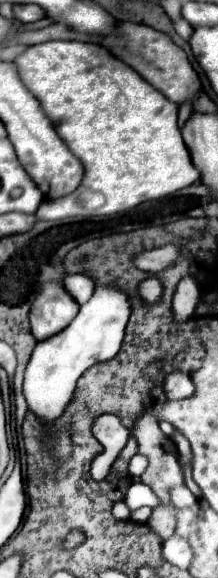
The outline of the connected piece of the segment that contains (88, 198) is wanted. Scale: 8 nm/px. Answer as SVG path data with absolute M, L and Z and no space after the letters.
M52 40L30 46L16 60L22 82L40 100L44 112L54 122L60 138L82 160L86 174L80 188L58 200L46 200L40 204L38 220L58 220L70 216L92 214L116 214L130 210L144 200L156 200L168 196L180 188L186 188L200 180L198 168L190 160L190 152L182 140L178 128L178 106L168 102L152 84L148 84L128 64L114 58L98 44Z

